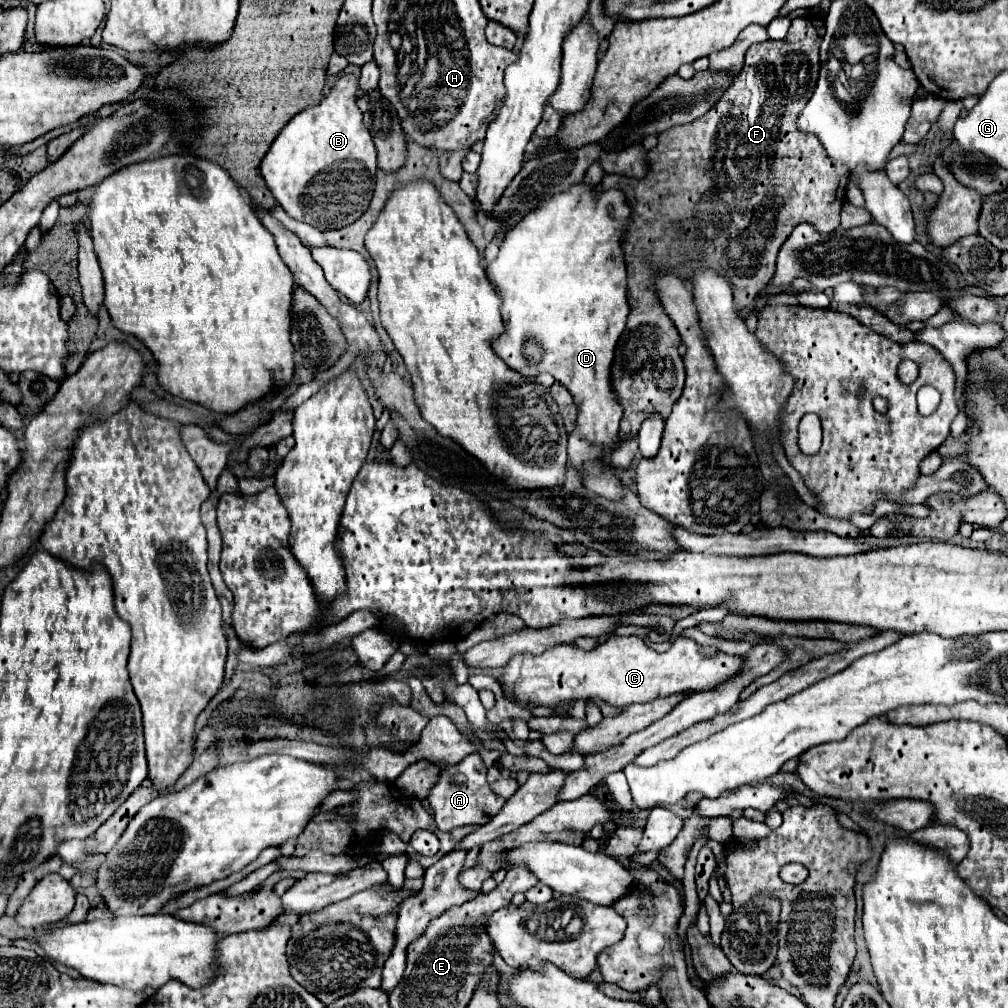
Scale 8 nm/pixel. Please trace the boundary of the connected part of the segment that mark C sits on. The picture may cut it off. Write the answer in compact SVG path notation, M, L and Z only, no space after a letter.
M640 636L608 638L598 648L586 652L578 646L560 644L540 656L520 654L514 656L502 674L502 690L508 700L524 706L548 706L556 708L564 702L600 698L612 706L626 708L636 702L650 702L660 696L672 696L680 692L700 692L714 688L740 674L742 658L718 652L712 658L704 658L698 652L698 644L688 638L676 638L666 652L656 652L646 646Z

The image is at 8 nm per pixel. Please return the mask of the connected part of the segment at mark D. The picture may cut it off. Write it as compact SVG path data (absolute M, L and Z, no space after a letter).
M582 180L580 184L572 184L568 192L558 192L552 200L544 200L528 212L524 220L512 226L500 244L496 260L486 268L486 276L502 298L502 320L506 328L504 334L494 340L496 354L522 376L534 378L548 372L556 378L556 382L568 388L578 408L576 428L568 440L568 460L582 476L584 486L608 500L620 500L624 496L622 480L616 476L614 468L606 466L602 460L620 448L622 406L610 382L610 368L616 342L630 314L622 252L622 236L630 218L630 206L618 188L604 192L600 186L592 188Z

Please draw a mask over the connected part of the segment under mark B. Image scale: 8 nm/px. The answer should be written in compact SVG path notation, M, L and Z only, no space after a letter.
M342 74L318 106L296 114L284 126L262 160L262 176L278 204L320 232L358 220L374 192L376 148L356 106L356 92L358 78Z

